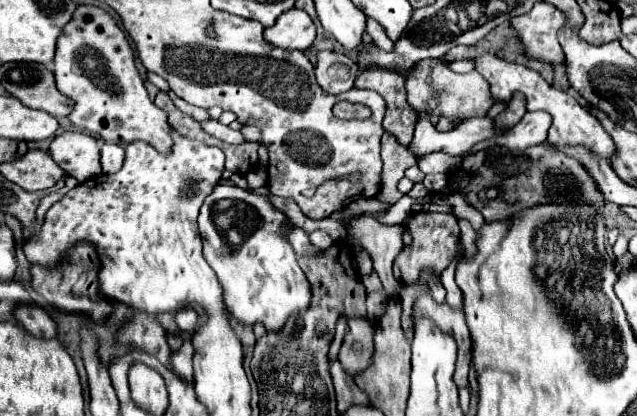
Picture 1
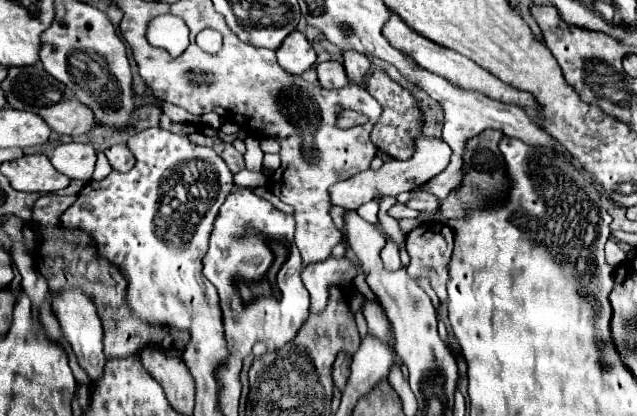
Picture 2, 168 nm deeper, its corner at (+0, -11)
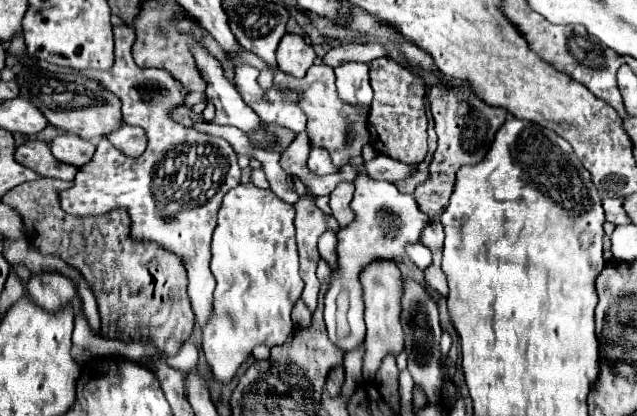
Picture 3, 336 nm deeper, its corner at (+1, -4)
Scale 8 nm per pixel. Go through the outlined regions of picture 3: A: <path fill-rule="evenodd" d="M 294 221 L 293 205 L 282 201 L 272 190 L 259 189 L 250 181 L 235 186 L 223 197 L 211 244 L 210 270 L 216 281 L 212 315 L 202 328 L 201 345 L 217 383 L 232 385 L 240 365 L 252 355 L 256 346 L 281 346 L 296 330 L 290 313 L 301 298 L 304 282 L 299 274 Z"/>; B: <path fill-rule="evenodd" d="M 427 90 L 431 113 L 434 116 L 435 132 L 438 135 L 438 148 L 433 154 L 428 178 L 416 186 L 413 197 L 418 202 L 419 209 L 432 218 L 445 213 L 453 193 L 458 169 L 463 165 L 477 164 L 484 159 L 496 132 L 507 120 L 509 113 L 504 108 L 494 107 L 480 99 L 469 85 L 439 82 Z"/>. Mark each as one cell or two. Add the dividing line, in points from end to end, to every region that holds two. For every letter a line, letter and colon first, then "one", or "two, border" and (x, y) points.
A: one
B: one

